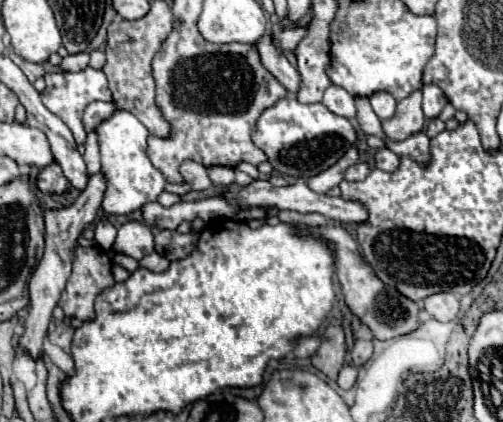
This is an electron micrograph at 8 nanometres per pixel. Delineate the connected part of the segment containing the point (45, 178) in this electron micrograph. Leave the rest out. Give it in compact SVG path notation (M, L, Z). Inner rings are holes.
M55 161L38 172L36 184L40 192L48 194L66 194L72 188L68 178L62 174L62 168Z

